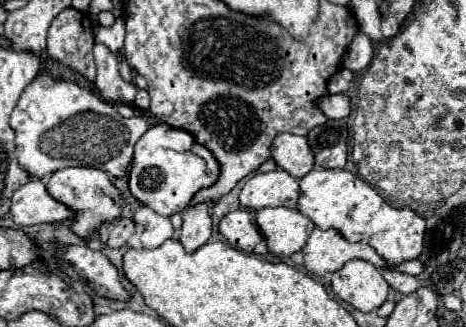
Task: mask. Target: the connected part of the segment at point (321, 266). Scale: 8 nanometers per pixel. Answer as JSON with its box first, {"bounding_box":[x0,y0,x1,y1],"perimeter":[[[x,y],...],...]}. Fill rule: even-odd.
{"bounding_box":[301,229,389,277],"perimeter":[[[313,229],[311,237],[307,239],[301,251],[305,255],[305,263],[303,263],[305,269],[317,277],[323,277],[325,273],[333,273],[341,269],[351,259],[369,261],[379,269],[389,267],[389,263],[383,261],[371,245],[351,243],[335,229],[329,229],[329,231]]]}

